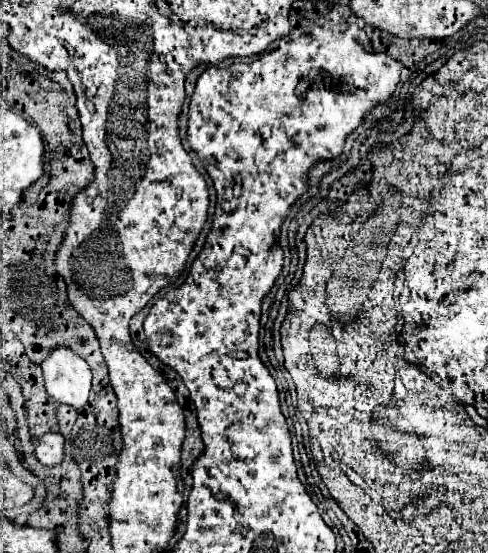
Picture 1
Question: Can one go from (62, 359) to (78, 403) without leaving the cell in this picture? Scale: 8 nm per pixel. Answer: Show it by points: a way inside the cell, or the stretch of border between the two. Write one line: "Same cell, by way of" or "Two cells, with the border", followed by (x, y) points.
Same cell, by way of (77, 389)

